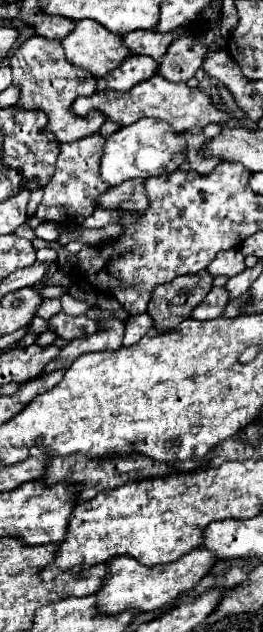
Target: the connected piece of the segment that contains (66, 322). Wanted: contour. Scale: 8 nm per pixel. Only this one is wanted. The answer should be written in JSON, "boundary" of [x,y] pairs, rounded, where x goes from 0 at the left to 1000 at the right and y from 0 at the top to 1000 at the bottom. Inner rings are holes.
{"boundary":[[[221,495],[183,511],[198,524],[213,524],[236,536],[259,536],[259,540],[319,533],[319,530],[350,530],[373,524],[373,508],[350,508],[327,498],[266,502],[251,495]]]}

